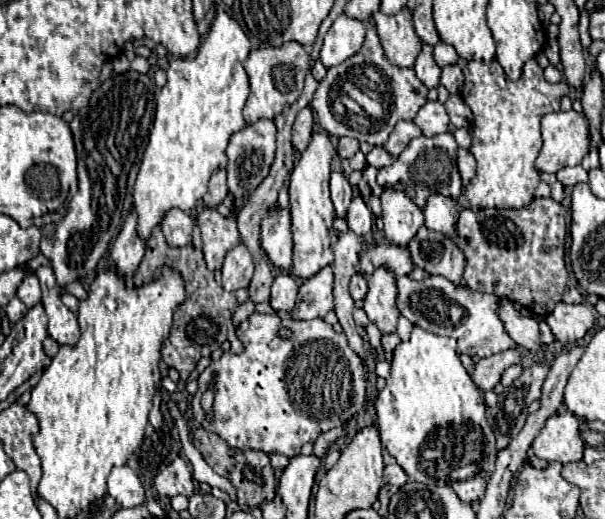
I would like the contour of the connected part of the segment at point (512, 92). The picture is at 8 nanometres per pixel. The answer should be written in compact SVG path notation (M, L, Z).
M533 57L523 65L517 83L505 75L497 61L469 61L463 73L465 85L461 97L473 111L471 153L477 159L477 175L465 187L465 195L471 207L525 207L541 183L541 175L535 167L535 159L541 151L541 117L559 111L559 99L569 93L569 85L547 83L543 79L543 69Z

